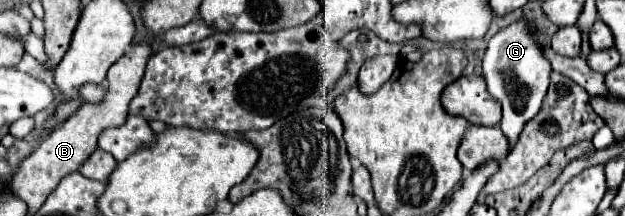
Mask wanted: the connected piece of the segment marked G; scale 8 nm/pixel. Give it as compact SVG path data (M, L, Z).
M521 17L489 39L489 47L483 57L483 77L487 81L487 91L503 105L503 119L499 127L511 145L515 145L525 121L533 119L539 113L543 97L551 83L553 69L543 53L543 41L543 29L537 27L533 19Z

